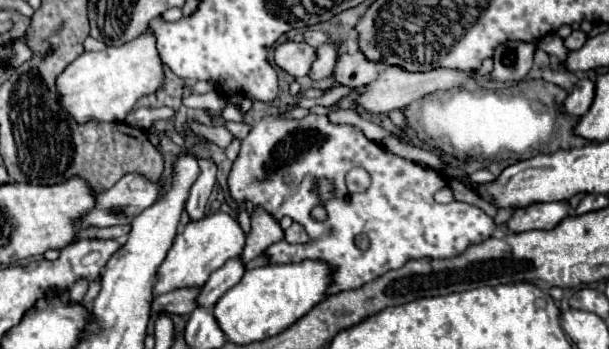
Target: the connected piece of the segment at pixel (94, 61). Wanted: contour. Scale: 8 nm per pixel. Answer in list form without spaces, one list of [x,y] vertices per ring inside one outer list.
[[[143,32],[139,38],[123,46],[109,46],[103,52],[83,52],[57,76],[55,82],[61,108],[71,114],[77,124],[91,120],[123,122],[135,102],[145,94],[153,94],[161,84],[163,64],[151,32]]]

